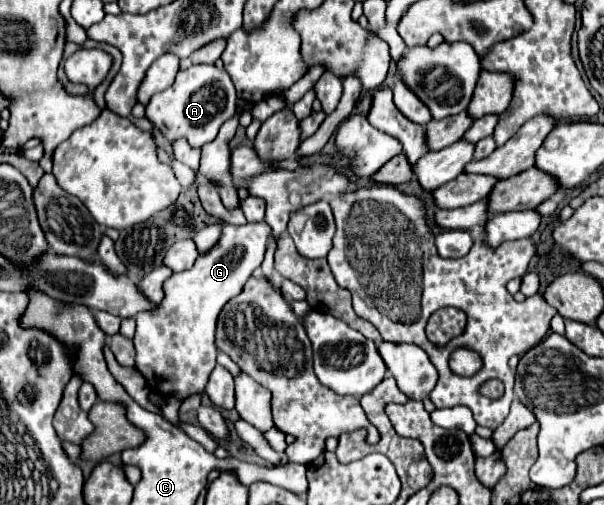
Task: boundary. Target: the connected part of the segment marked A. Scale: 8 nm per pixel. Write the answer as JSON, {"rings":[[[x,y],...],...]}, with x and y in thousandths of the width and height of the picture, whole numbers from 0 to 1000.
{"rings":[[[339,127],[316,131],[293,143],[286,170],[250,190],[247,206],[240,210],[240,230],[280,285],[290,273],[310,273],[313,289],[333,293],[336,285],[356,277],[356,265],[363,265],[369,242],[389,226],[389,190],[386,162],[373,139]]]}

